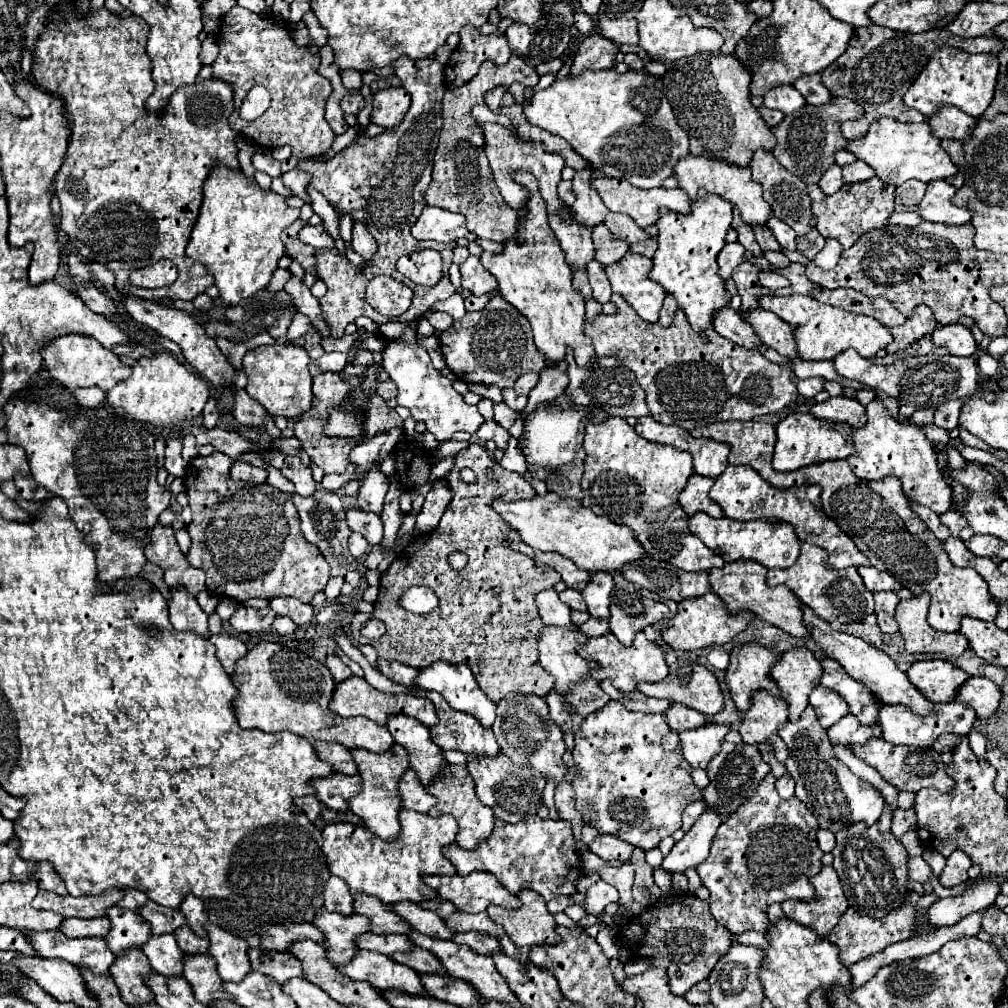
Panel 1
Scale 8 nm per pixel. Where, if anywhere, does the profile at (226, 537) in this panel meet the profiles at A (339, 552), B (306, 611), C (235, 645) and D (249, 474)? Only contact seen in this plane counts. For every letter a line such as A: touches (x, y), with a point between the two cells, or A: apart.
A: touches (306, 539)
B: touches (291, 596)
C: apart
D: touches (242, 480)

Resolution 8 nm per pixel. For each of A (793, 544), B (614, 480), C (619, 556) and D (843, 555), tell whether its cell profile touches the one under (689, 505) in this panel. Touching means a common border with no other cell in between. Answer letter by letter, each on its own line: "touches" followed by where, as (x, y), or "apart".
A: touches (696, 513)
B: touches (679, 496)
C: apart
D: touches (709, 491)

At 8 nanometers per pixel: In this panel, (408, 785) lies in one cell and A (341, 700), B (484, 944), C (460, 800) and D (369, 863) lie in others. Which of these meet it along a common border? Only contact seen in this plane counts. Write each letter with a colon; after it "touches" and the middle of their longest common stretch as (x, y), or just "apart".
A: apart
B: apart
C: touches (433, 797)
D: touches (414, 810)

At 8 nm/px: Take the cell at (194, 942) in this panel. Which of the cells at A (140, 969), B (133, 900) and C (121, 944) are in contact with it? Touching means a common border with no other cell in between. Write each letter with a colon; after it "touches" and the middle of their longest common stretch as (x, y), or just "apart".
A: apart
B: apart
C: apart

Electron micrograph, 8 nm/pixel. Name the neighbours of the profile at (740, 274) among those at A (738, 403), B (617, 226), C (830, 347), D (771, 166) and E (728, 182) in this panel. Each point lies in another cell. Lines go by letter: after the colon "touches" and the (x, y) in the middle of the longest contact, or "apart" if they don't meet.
A: apart
B: apart
C: touches (759, 298)
D: apart
E: apart

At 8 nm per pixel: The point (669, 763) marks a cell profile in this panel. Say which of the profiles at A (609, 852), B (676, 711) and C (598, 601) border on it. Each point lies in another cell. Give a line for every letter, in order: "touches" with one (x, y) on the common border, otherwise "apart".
A: touches (618, 837)
B: touches (667, 722)
C: apart

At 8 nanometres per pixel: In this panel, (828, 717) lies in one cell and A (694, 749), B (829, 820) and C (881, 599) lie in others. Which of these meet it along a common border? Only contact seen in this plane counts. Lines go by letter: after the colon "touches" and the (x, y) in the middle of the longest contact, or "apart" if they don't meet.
A: apart
B: touches (816, 717)
C: apart

